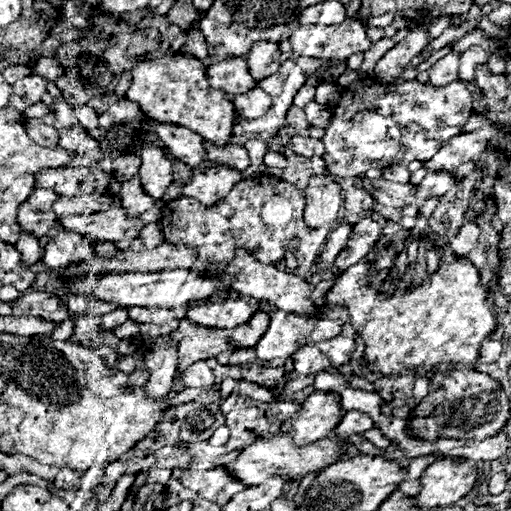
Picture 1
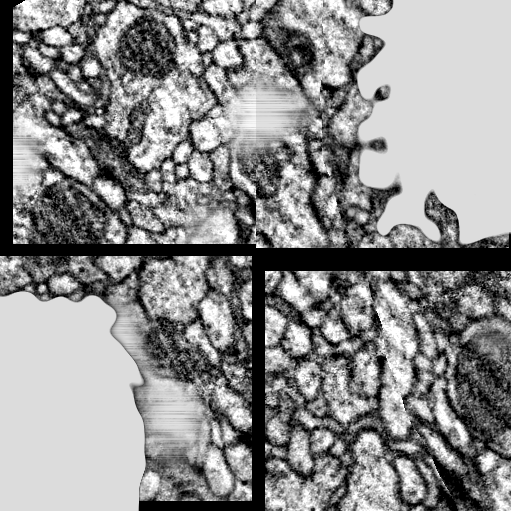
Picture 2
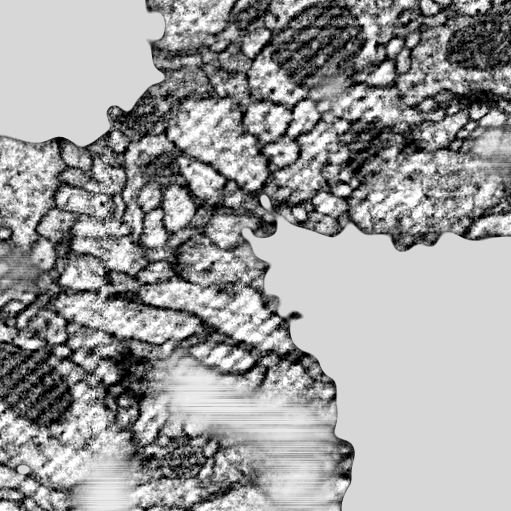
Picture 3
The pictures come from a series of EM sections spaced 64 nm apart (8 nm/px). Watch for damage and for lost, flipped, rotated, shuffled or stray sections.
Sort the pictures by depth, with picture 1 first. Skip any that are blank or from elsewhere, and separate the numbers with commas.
1, 3, 2

